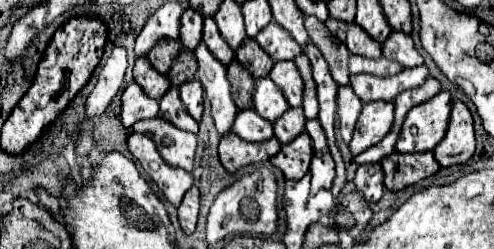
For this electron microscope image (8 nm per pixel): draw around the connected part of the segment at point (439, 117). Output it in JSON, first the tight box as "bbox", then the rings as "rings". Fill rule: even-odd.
{"bbox":[396,91,452,153],"rings":[[[440,91],[426,103],[410,109],[406,115],[400,139],[396,143],[398,153],[422,153],[432,151],[446,135],[452,109],[452,97],[448,91]]]}

